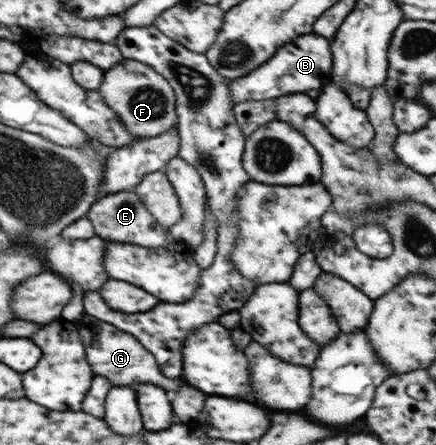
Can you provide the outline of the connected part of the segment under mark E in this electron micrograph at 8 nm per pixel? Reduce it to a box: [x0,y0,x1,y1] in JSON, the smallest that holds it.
[86,190,171,248]

